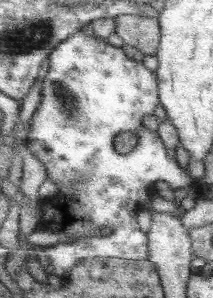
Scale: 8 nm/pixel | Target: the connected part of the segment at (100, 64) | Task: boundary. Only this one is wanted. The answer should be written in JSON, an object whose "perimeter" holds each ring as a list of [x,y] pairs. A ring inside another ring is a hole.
{"perimeter":[[[81,30],[62,41],[51,53],[49,61],[50,68],[41,81],[41,102],[31,118],[31,131],[25,143],[29,152],[47,170],[49,179],[57,186],[57,193],[42,200],[41,219],[38,219],[36,229],[63,233],[63,224],[79,220],[84,227],[83,235],[72,241],[43,246],[43,251],[55,267],[53,273],[65,279],[77,264],[87,258],[150,259],[150,237],[139,227],[138,213],[147,199],[155,194],[155,183],[165,181],[172,189],[195,185],[193,176],[179,165],[177,159],[169,157],[158,130],[149,130],[143,125],[145,116],[155,113],[157,103],[162,105],[158,74],[147,69],[141,61],[127,57],[121,47],[90,37]],[[123,131],[137,131],[139,135],[139,144],[131,153],[119,153],[115,147],[117,136]],[[75,178],[79,178],[75,194],[65,194],[65,185]],[[107,226],[111,229],[110,234],[97,234],[99,229]]]}

